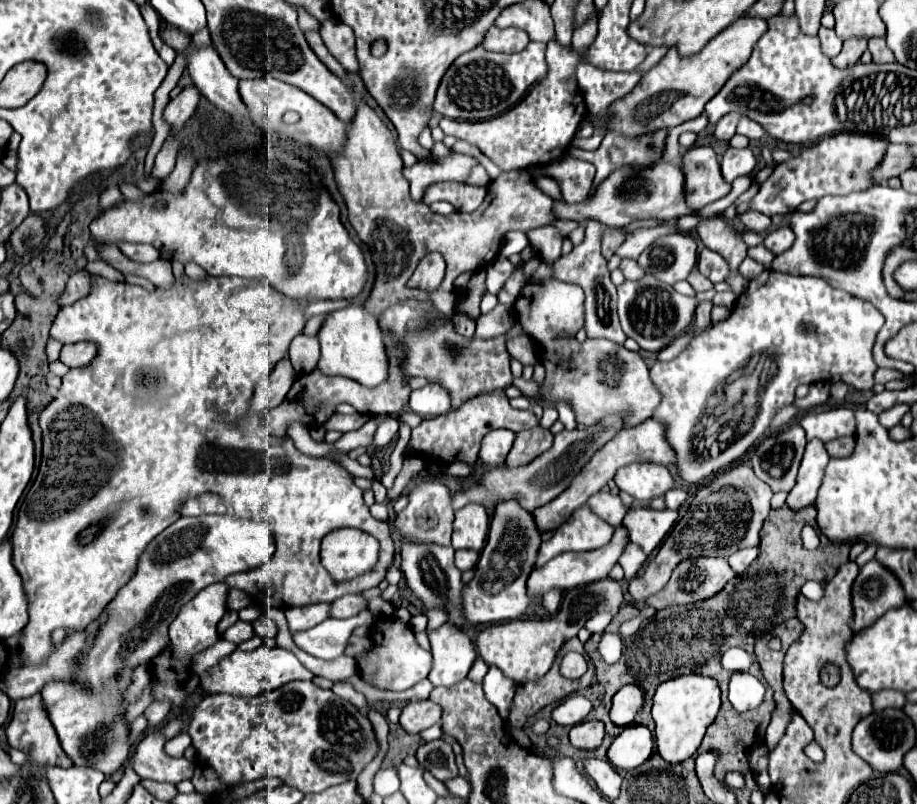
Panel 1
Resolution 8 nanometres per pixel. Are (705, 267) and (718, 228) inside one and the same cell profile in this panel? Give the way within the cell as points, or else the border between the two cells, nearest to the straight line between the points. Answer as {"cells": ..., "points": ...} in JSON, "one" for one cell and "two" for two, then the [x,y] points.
{"cells":"two","points":[[703,247],[716,251],[728,263],[729,274],[726,281]]}

